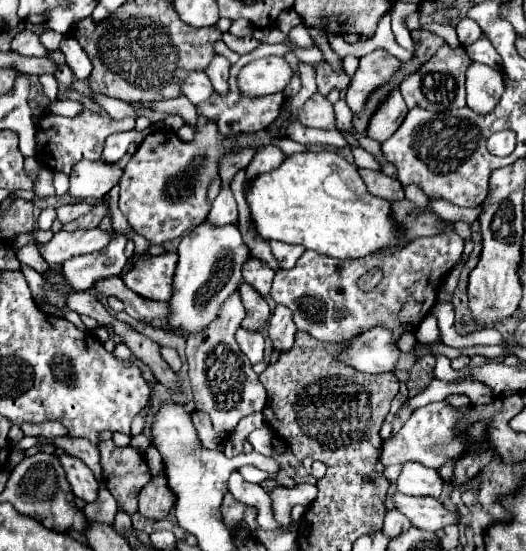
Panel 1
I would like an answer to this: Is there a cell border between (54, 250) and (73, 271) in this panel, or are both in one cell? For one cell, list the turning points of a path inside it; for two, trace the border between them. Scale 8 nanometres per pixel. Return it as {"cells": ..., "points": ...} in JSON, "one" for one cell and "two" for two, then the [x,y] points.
{"cells":"two","points":[[63,265],[64,262],[76,256],[103,251],[116,234]]}

